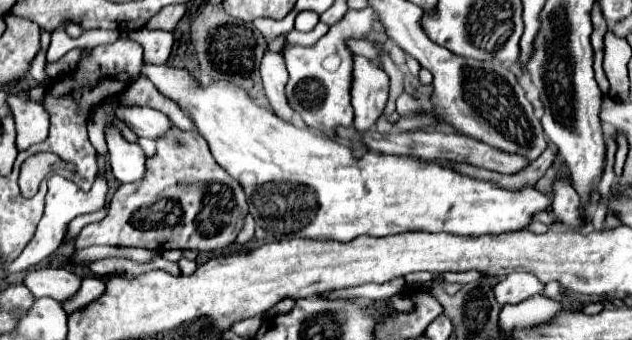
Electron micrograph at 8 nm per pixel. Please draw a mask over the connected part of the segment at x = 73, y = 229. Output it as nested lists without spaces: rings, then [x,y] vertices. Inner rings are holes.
[[[103,207],[101,211],[97,211],[97,213],[90,213],[77,216],[71,223],[68,225],[67,234],[64,238],[64,242],[69,242],[77,237],[82,228],[89,223],[99,221],[99,219],[103,219],[105,217],[105,213],[107,213],[107,209]]]

